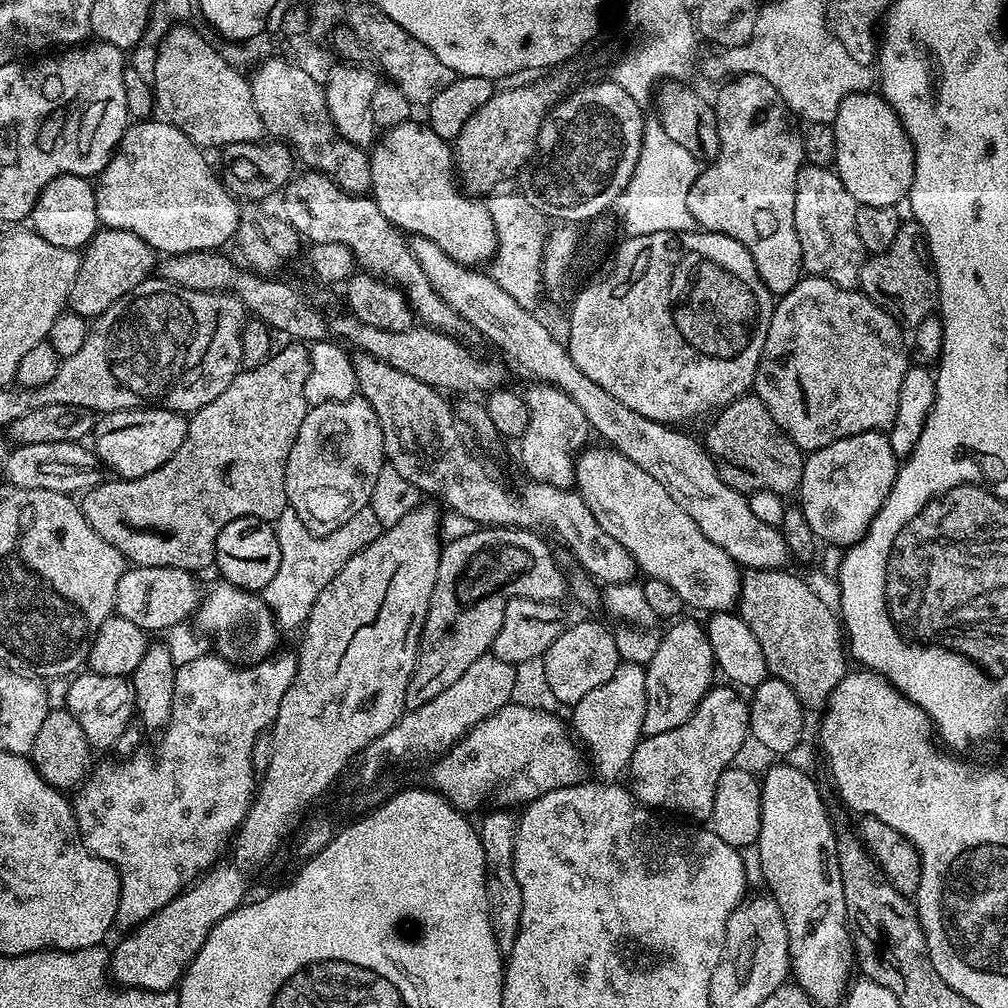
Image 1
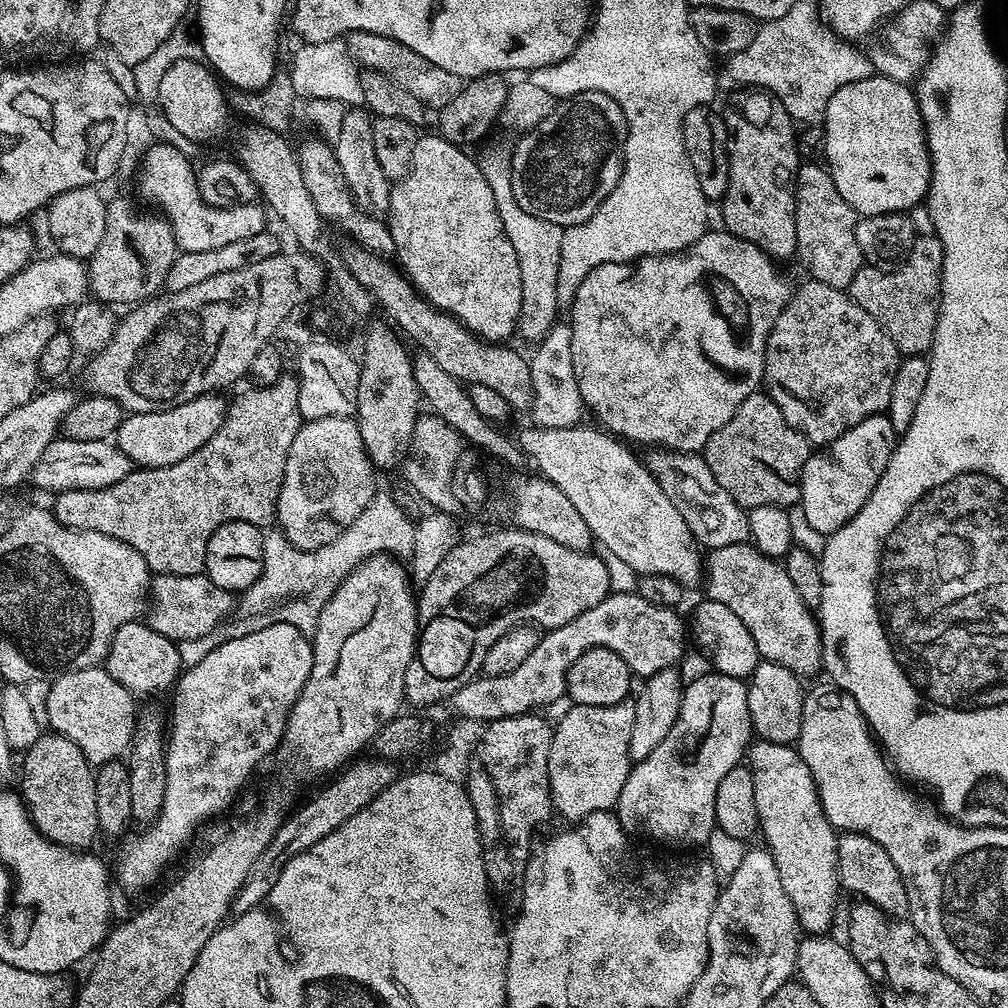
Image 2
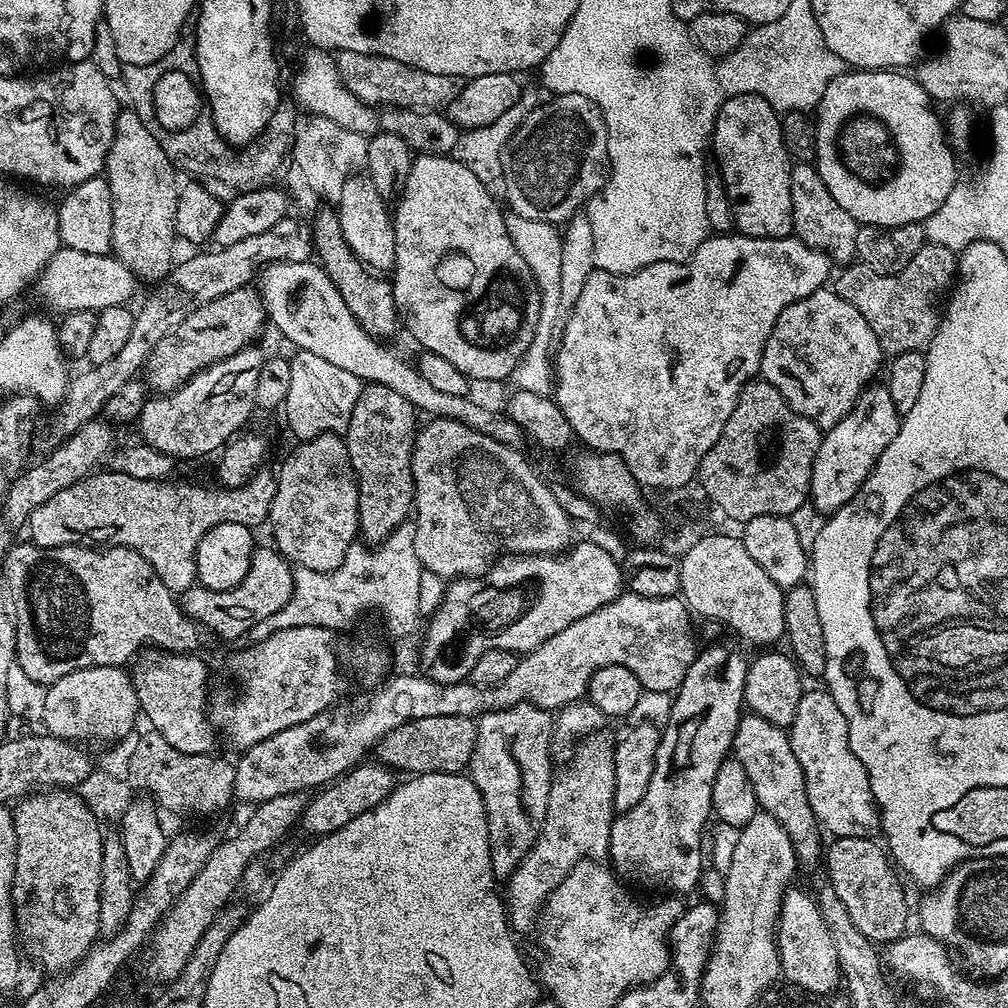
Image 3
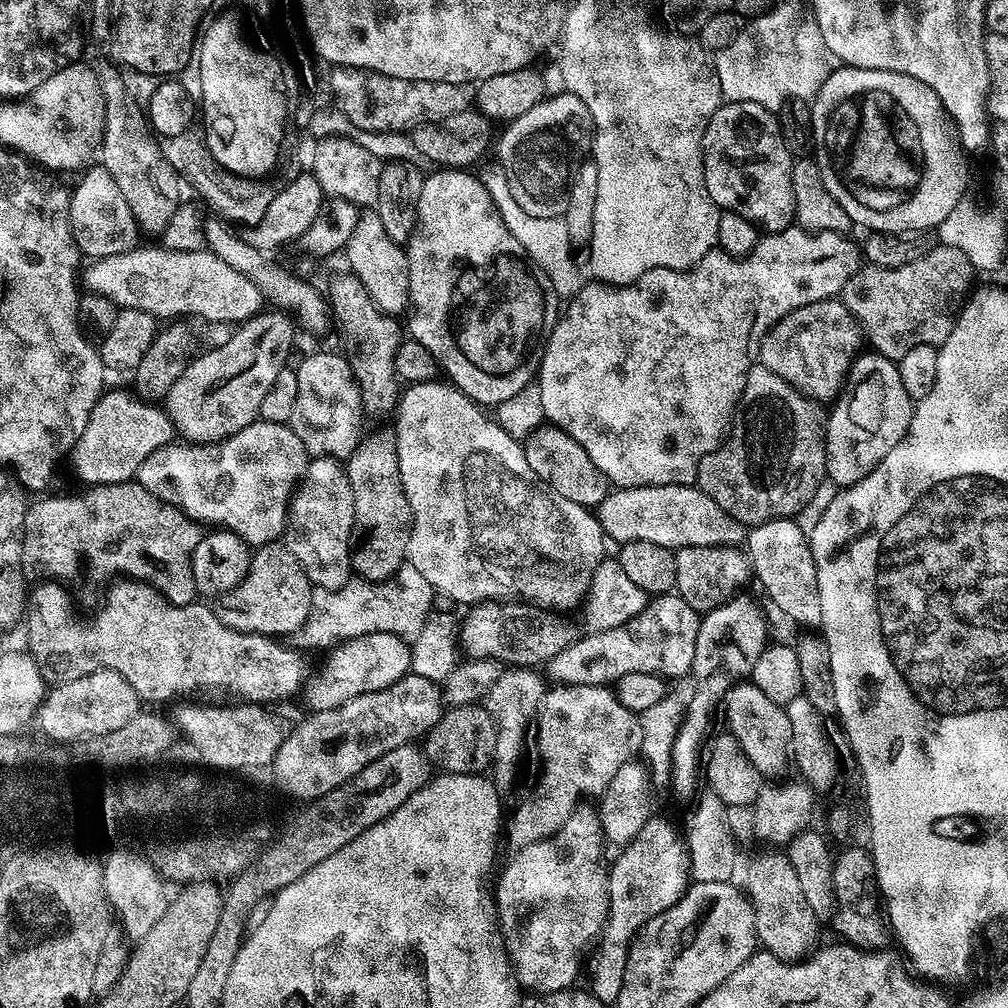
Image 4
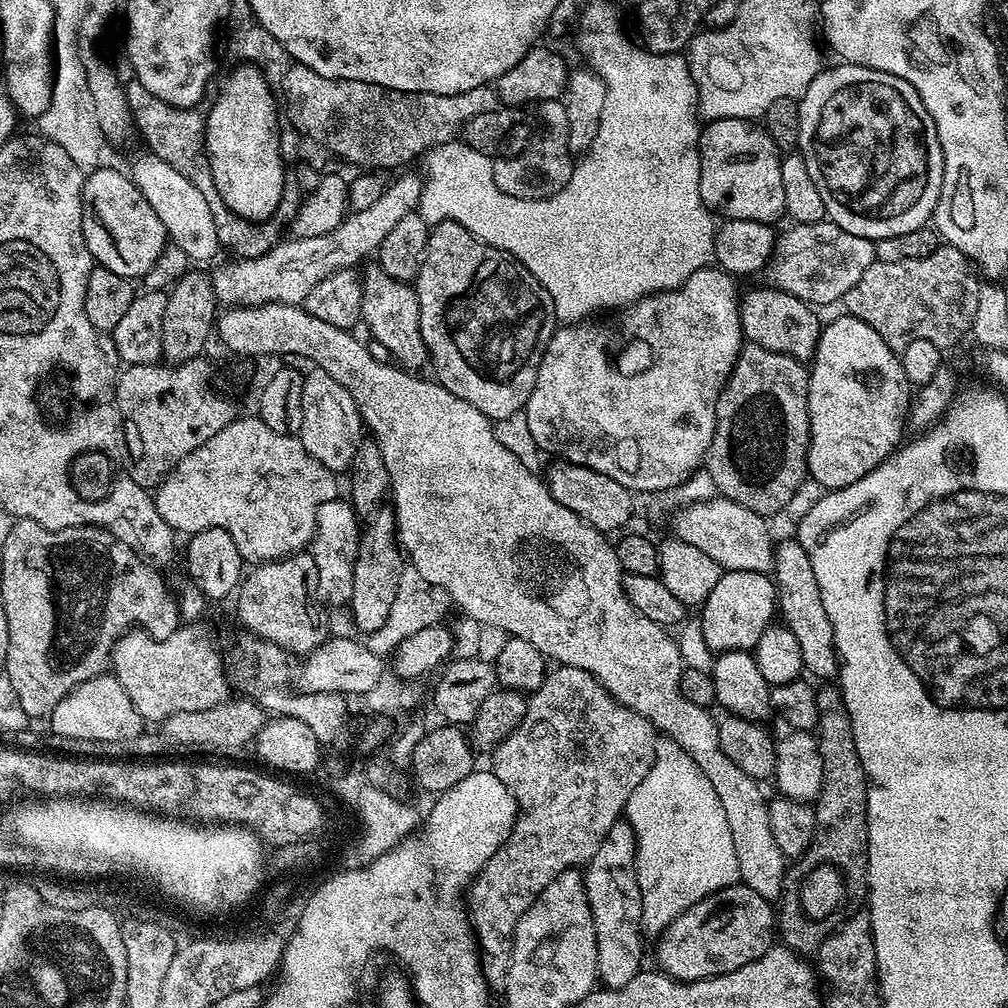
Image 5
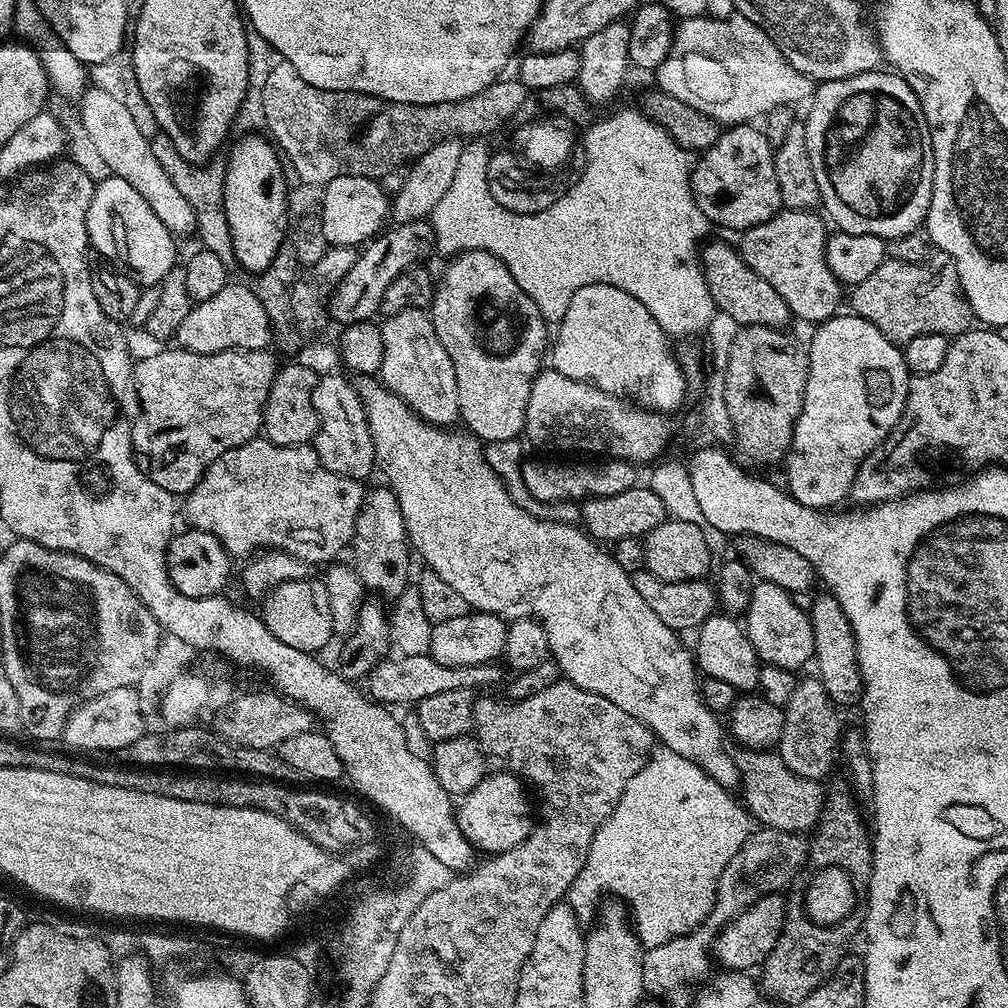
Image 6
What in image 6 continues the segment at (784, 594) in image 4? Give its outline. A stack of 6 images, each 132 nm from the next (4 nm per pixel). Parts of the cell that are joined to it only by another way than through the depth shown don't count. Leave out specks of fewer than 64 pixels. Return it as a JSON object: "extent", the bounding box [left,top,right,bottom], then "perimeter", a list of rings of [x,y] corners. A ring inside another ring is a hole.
{"extent":[810,594,864,709],"perimeter":[[[823,594],[810,607],[812,629],[814,630],[814,665],[818,679],[831,698],[833,704],[841,709],[851,704],[859,705],[864,695],[864,683],[860,677],[860,668],[856,665],[856,635],[838,602],[831,594]]]}

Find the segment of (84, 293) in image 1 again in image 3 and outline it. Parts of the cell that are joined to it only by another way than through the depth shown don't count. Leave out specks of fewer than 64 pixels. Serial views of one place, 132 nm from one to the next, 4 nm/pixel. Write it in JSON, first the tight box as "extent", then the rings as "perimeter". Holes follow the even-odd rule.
{"extent":[103,110,178,282],"perimeter":[[[121,110],[116,116],[116,133],[104,163],[103,175],[110,186],[112,199],[112,251],[111,255],[121,260],[133,276],[141,281],[160,282],[174,267],[172,247],[178,244],[178,225],[176,222],[176,202],[178,199],[178,172],[173,157],[168,157],[160,140],[147,128],[145,117],[133,110]]]}

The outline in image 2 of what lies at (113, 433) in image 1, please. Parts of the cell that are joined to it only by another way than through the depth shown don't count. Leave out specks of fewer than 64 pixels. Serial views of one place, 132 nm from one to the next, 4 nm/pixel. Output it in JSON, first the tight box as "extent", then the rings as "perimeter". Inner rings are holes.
{"extent":[116,393,227,467],"perimeter":[[[208,393],[168,411],[131,413],[118,427],[116,443],[139,467],[173,465],[198,450],[217,432],[227,412],[227,403],[221,398],[221,395]]]}

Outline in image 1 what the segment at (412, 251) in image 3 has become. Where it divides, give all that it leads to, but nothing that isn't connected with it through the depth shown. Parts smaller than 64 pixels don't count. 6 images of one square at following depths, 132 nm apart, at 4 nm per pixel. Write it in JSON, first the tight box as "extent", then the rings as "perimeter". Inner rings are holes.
{"extent":[368,122,496,266],"perimeter":[[[409,122],[387,129],[371,145],[368,162],[372,179],[371,199],[376,201],[378,210],[382,210],[388,221],[401,232],[409,237],[421,236],[434,242],[434,246],[450,254],[450,258],[459,264],[480,266],[484,259],[487,261],[495,253],[496,224],[492,221],[489,205],[484,205],[483,199],[473,198],[457,187],[454,183],[453,149],[449,141],[438,138],[438,134],[434,134],[427,123]]]}

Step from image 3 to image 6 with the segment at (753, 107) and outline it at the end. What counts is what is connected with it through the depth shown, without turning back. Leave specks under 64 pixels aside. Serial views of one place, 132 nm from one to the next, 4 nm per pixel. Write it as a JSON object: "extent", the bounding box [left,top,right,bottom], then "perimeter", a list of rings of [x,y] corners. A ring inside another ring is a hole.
{"extent":[692,123,781,230],"perimeter":[[[751,123],[728,126],[714,146],[705,148],[692,164],[692,197],[713,224],[743,230],[753,228],[781,211],[778,174],[774,174],[774,149],[768,145],[763,131]]]}

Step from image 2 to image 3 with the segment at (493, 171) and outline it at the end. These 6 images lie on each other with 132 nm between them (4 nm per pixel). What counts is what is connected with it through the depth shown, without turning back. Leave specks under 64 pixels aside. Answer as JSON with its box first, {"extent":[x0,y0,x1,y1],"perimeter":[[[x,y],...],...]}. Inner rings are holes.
{"extent":[505,212,562,397],"perimeter":[[[513,212],[509,213],[505,220],[507,222],[507,233],[510,234],[515,249],[521,254],[527,268],[534,274],[540,298],[539,318],[534,340],[530,344],[530,349],[526,350],[522,356],[522,362],[515,367],[510,378],[512,382],[516,382],[515,387],[521,391],[549,397],[554,390],[554,368],[551,350],[554,344],[552,328],[555,326],[556,318],[562,315],[559,307],[562,234],[553,224],[544,223],[541,220],[528,220]]]}

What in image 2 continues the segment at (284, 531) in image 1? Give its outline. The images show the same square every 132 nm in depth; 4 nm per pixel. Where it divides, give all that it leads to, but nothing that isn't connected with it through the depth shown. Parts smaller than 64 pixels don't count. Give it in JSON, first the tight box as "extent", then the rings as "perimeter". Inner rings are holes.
{"extent":[203,494,415,648],"perimeter":[[[378,494],[370,506],[366,506],[366,510],[362,510],[362,514],[338,534],[338,538],[320,548],[295,548],[283,532],[272,531],[264,537],[264,569],[259,580],[244,589],[231,619],[216,624],[214,630],[204,636],[203,643],[208,648],[217,648],[234,638],[254,634],[254,630],[266,630],[271,624],[289,624],[305,634],[315,633],[326,602],[361,562],[381,554],[411,557],[415,523],[392,497]]]}

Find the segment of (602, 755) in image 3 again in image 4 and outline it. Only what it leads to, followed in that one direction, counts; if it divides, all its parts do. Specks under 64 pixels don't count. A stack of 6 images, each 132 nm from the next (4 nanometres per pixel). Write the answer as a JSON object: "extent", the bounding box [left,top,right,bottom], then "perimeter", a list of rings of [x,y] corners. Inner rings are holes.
{"extent":[494,810,608,997],"perimeter":[[[580,810],[548,839],[519,849],[501,874],[497,886],[495,883],[494,899],[500,935],[504,938],[504,949],[508,951],[508,961],[512,963],[517,985],[525,993],[536,992],[532,994],[537,997],[549,996],[552,992],[567,992],[575,985],[572,983],[580,972],[580,959],[588,947],[588,951],[593,947],[608,919],[604,852],[606,845],[599,815],[595,811]]]}

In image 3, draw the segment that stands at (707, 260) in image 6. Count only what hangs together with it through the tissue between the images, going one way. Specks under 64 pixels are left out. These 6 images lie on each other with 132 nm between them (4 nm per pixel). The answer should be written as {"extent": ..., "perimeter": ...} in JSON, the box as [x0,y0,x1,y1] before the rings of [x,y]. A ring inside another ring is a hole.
{"extent":[759,287,886,430],"perimeter":[[[823,287],[819,288],[814,294],[786,306],[786,310],[782,310],[778,322],[774,322],[774,330],[770,330],[770,338],[766,342],[764,353],[760,359],[759,375],[766,382],[770,382],[770,386],[774,386],[774,390],[778,390],[778,394],[782,394],[782,398],[786,398],[788,405],[798,414],[802,414],[802,418],[810,418],[810,422],[817,424],[821,430],[827,430],[838,426],[838,422],[842,422],[842,418],[846,418],[846,414],[852,412],[852,407],[860,399],[860,393],[877,379],[876,371],[879,370],[880,363],[882,363],[882,368],[885,360],[886,354],[880,349],[878,338],[874,338],[874,330],[870,330],[870,326],[866,326],[866,318],[862,318],[862,314],[858,314],[858,310],[854,310],[854,306],[850,306],[850,302],[846,302],[846,298],[842,298],[834,290]]]}

